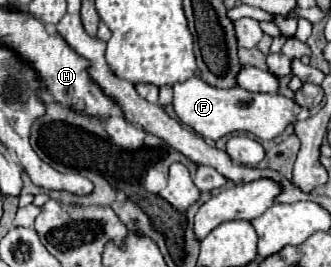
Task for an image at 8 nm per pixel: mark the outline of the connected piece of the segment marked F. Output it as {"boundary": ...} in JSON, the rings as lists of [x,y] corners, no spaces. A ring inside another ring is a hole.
{"boundary":[[[191,77],[185,83],[177,83],[173,87],[173,93],[175,93],[173,107],[177,117],[185,125],[193,127],[201,137],[213,139],[213,141],[233,131],[247,131],[255,135],[257,139],[267,141],[267,139],[279,137],[289,123],[293,125],[309,117],[309,109],[297,105],[295,99],[283,97],[279,93],[249,93],[241,87],[217,89],[207,85],[199,77]]]}

